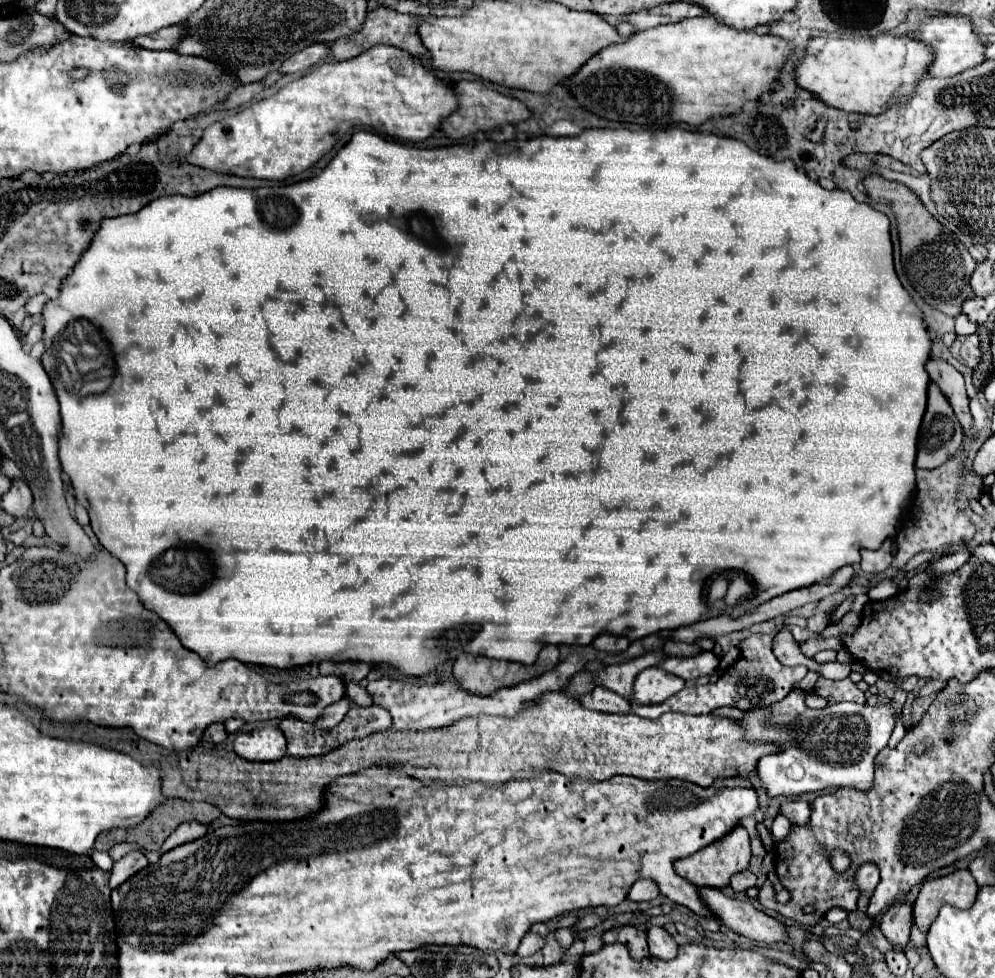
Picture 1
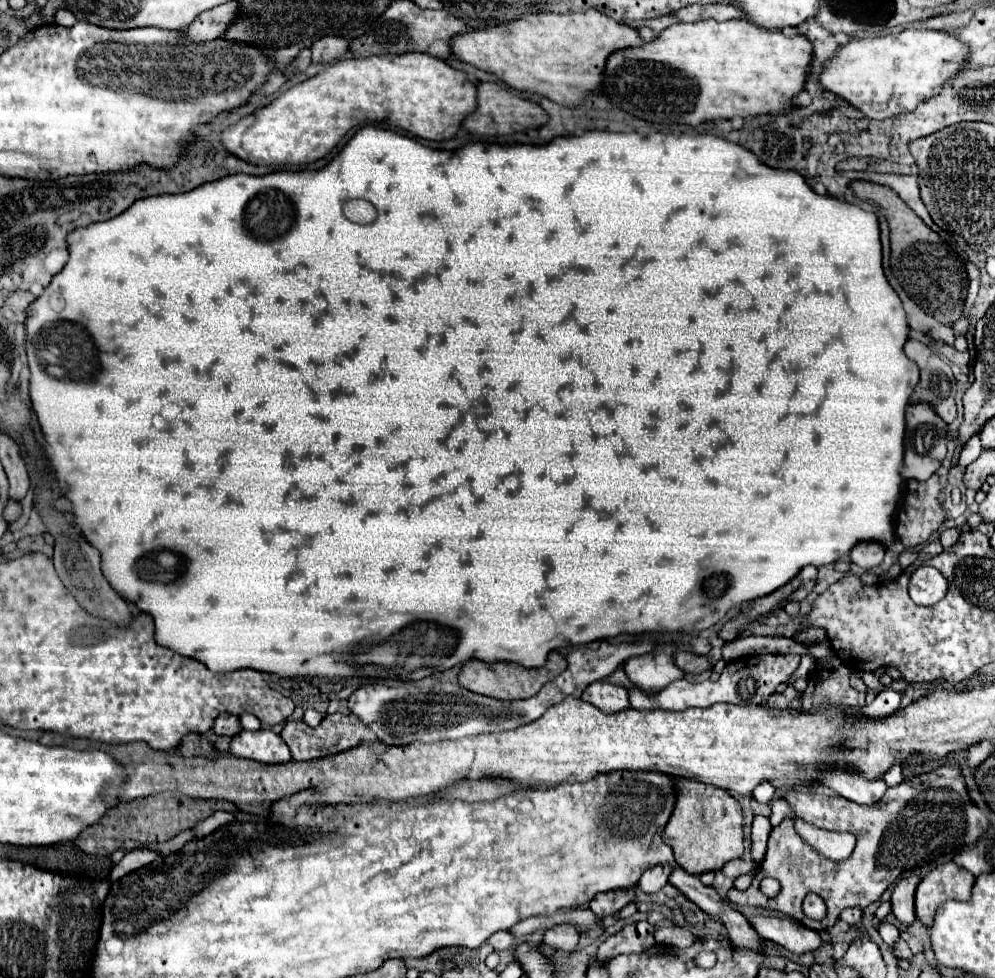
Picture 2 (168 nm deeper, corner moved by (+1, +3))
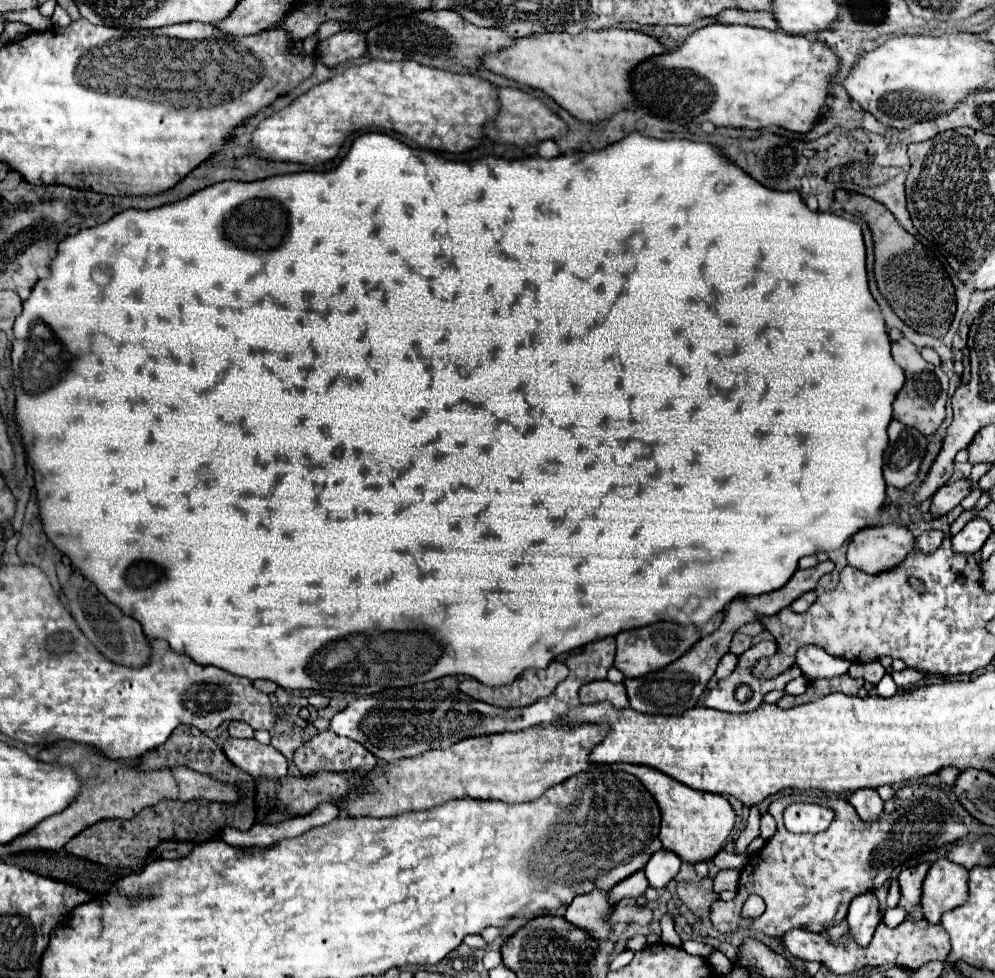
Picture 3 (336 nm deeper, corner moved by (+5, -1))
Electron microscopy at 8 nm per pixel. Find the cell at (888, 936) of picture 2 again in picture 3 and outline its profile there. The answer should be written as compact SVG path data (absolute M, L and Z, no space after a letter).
M895 906L895 908L887 908L885 910L885 918L883 920L889 926L899 926L905 920L905 916L907 916L907 910L901 908L901 906Z

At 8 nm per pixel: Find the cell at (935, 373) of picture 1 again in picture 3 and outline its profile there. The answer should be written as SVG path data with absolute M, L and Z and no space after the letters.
M905 338L891 344L891 356L905 370L905 384L893 402L893 418L905 426L919 430L925 436L933 434L939 428L939 424L945 420L945 400L947 400L947 384L949 384L947 376L943 374L941 368L927 364L921 358L919 350Z

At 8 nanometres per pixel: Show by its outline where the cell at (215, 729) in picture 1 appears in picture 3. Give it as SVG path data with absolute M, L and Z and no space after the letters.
M231 722L229 724L229 736L235 738L253 738L253 728L245 722Z

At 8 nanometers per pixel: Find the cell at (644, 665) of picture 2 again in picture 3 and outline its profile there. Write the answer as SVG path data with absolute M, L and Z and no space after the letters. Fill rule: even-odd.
M655 622L637 630L627 630L615 636L617 640L617 656L615 656L615 668L621 670L627 678L631 676L645 676L647 672L659 670L677 658L681 658L685 652L689 652L699 640L701 630L695 624L675 624L675 622ZM659 644L659 648L655 646Z

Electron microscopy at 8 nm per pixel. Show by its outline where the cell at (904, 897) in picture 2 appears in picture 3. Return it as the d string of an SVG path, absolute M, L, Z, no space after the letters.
M923 862L915 868L907 868L899 874L899 884L901 884L901 896L911 902L911 904L917 904L919 898L921 898L921 886L923 886L923 880L925 880L925 874L929 870L929 864Z

